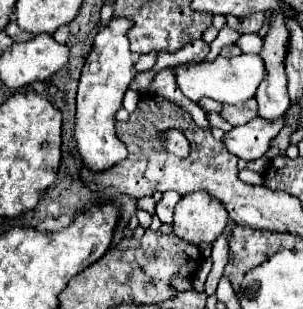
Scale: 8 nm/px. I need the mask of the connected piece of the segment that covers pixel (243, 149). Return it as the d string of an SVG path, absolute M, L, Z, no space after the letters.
M284 116L276 122L254 118L248 124L236 126L230 132L226 132L222 142L230 154L244 160L256 160L268 152L270 140L280 132L282 126L284 126Z

